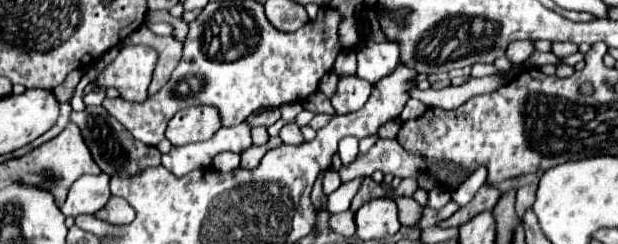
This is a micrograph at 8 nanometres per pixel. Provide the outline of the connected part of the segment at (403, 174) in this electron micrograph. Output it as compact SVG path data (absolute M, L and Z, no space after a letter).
M395 138L377 140L375 146L349 166L341 168L341 182L351 182L357 176L371 176L375 170L381 170L383 174L393 174L397 178L417 178L427 169L427 161L424 158L409 156Z

